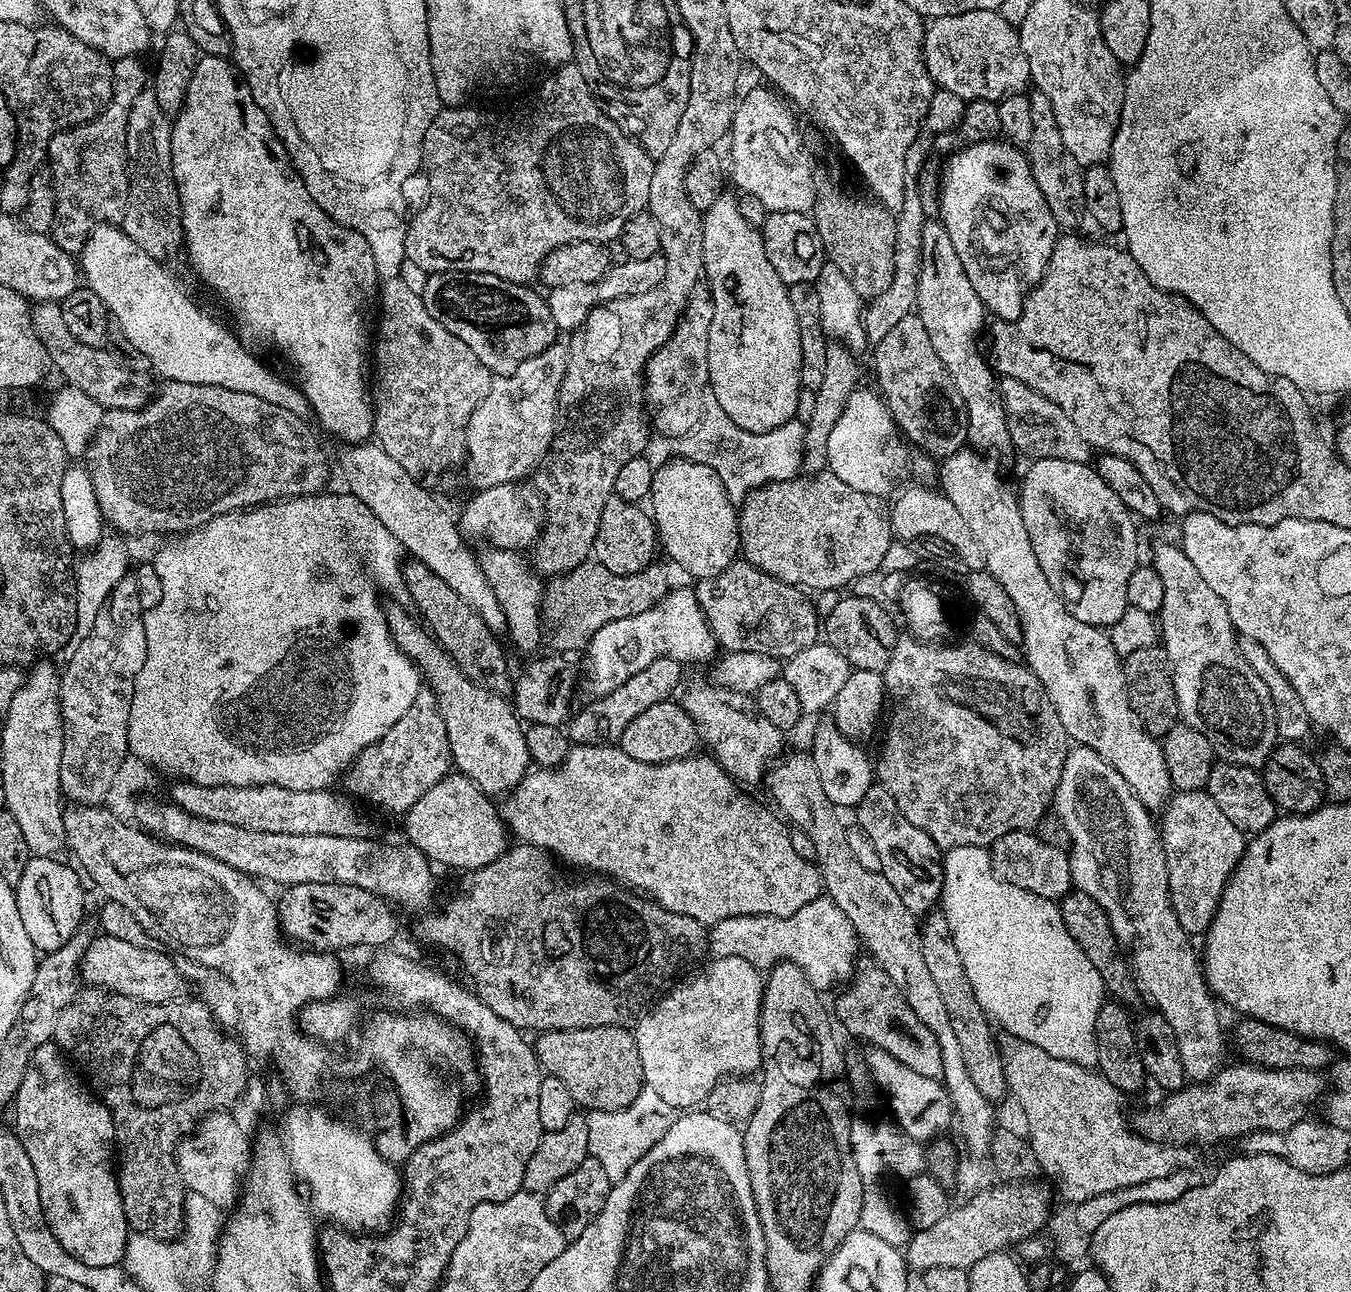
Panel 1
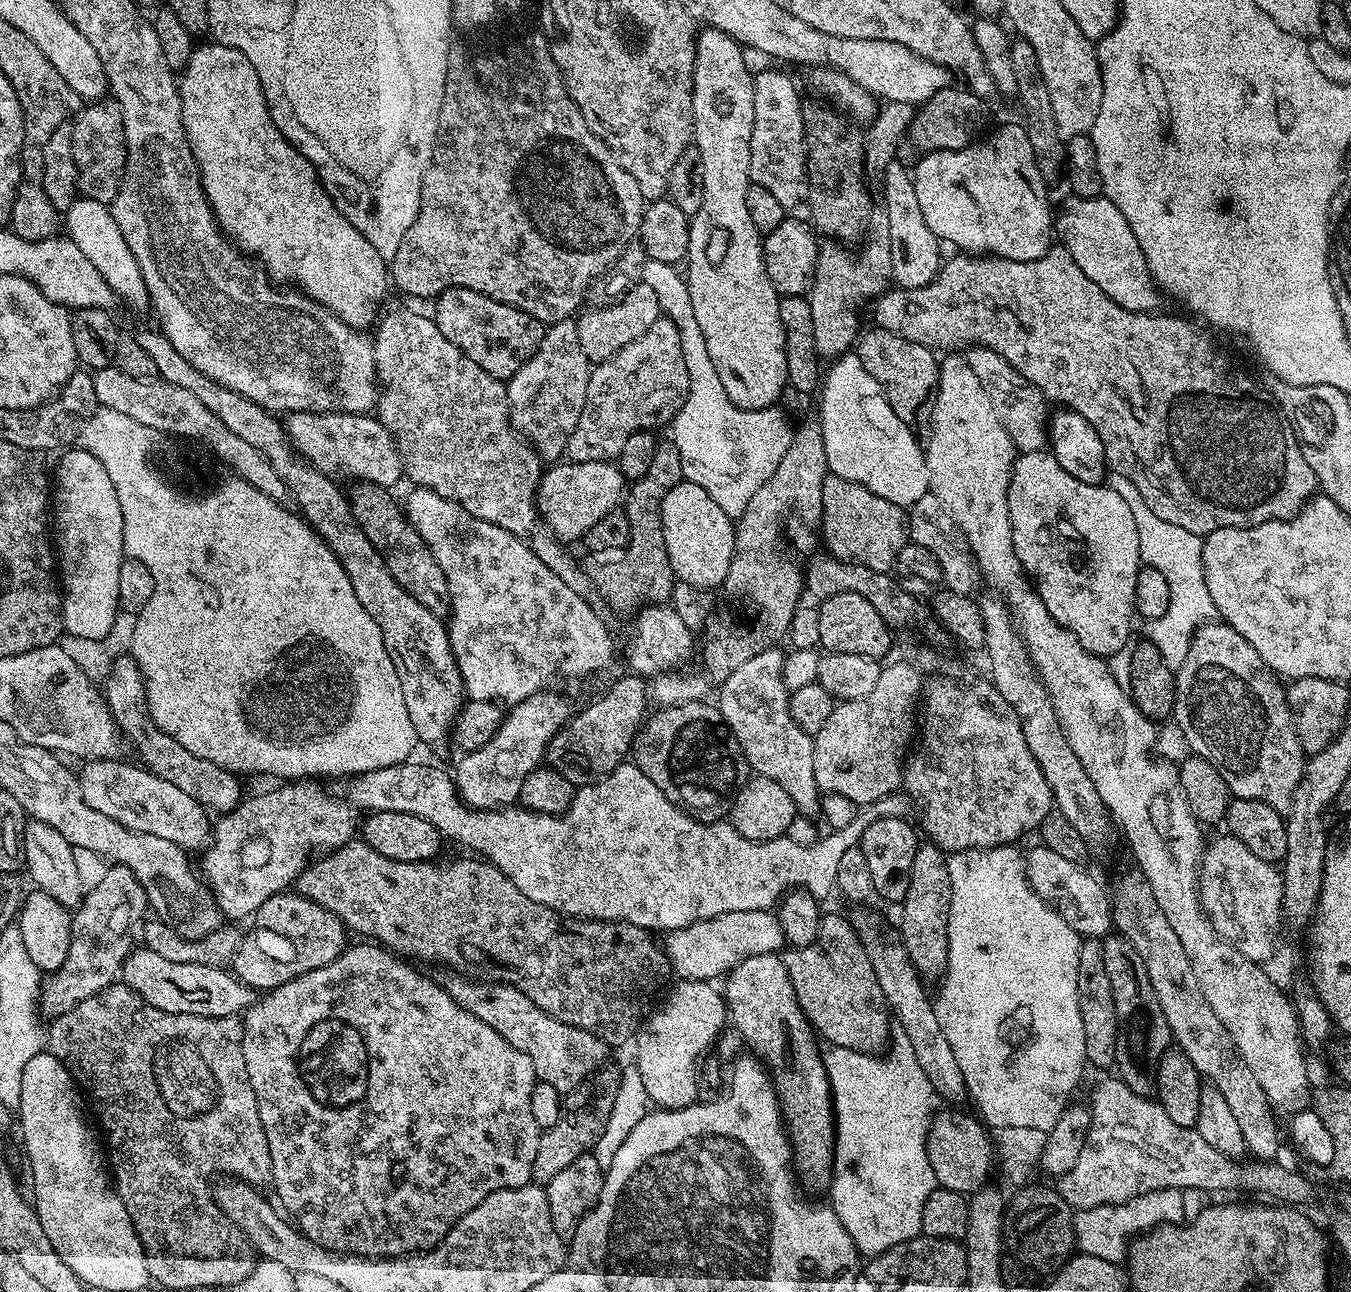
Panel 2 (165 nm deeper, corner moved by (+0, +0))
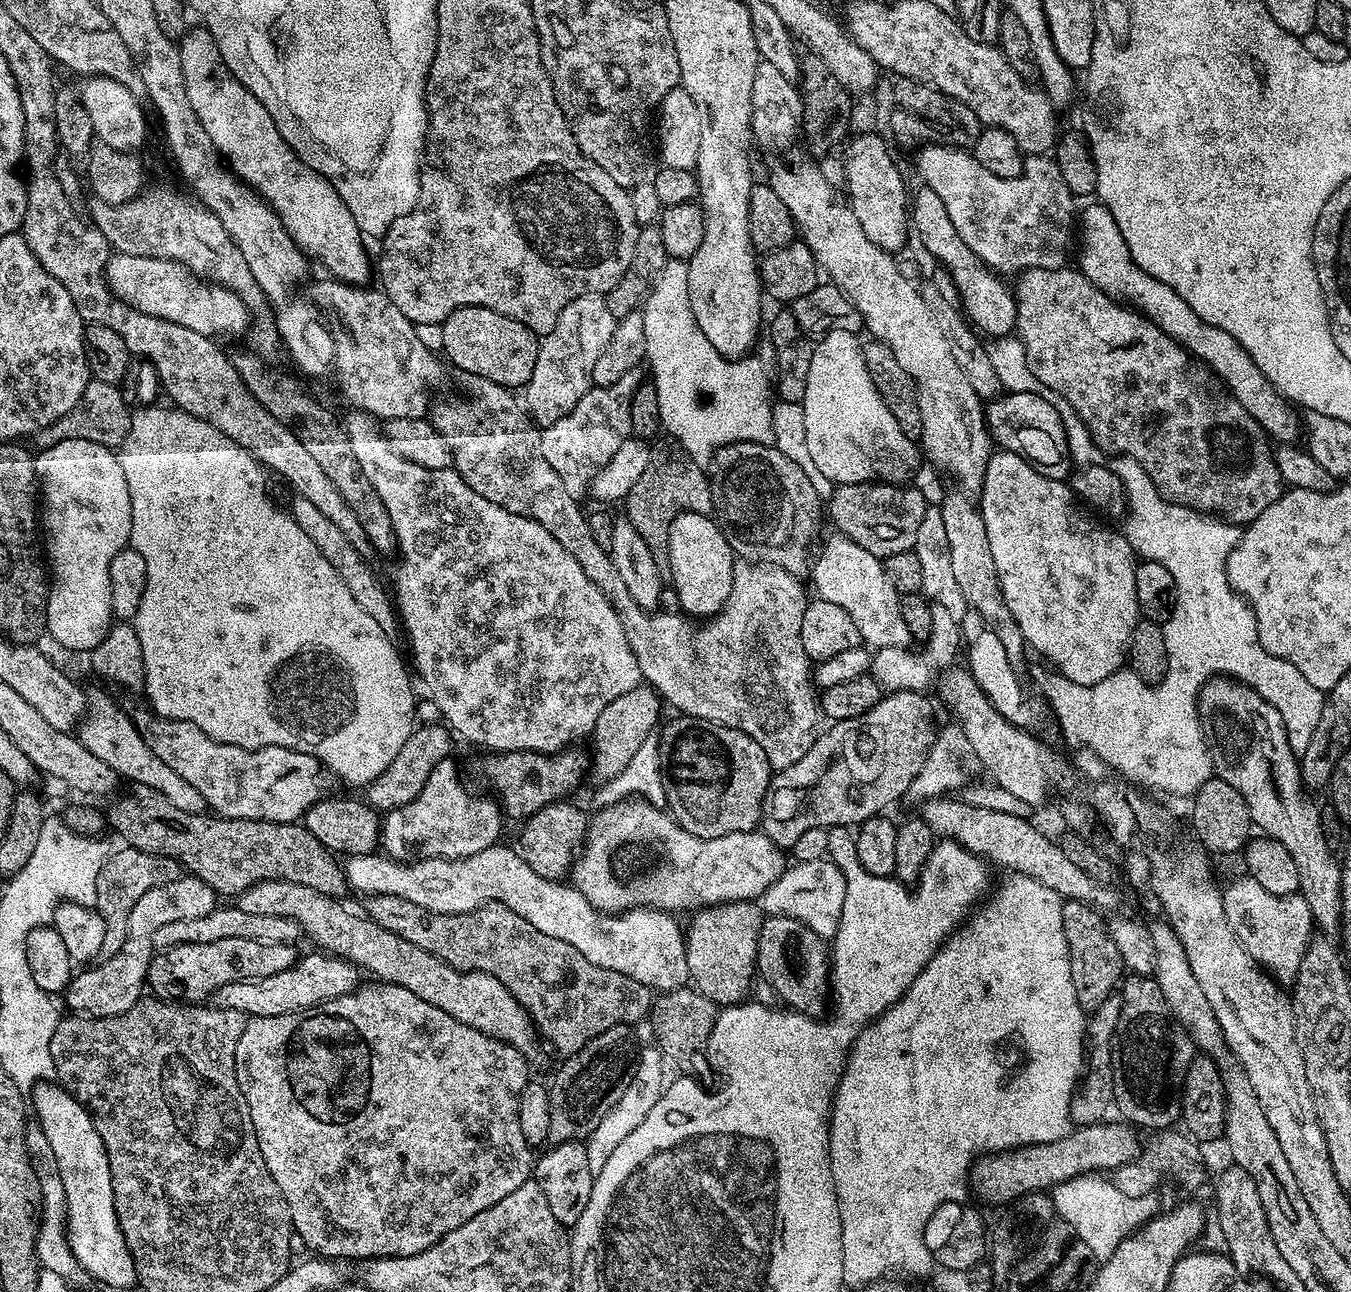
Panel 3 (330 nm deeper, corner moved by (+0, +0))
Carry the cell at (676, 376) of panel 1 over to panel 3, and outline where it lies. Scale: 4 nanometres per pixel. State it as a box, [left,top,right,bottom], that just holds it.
[540,371,642,498]

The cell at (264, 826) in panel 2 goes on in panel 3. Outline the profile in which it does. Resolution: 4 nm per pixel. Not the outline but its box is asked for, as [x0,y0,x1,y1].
[62,874,217,1016]

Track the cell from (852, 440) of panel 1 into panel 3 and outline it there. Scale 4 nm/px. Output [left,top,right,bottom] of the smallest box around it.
[801,330,922,484]

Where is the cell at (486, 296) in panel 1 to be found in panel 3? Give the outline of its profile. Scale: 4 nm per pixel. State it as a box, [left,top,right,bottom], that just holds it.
[442,306,540,390]

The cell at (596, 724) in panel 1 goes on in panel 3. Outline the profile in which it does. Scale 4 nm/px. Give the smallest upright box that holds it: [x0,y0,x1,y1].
[472,746,590,822]

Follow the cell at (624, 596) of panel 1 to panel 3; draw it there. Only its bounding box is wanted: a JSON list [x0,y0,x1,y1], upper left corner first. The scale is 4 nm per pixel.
[626,442,712,578]

